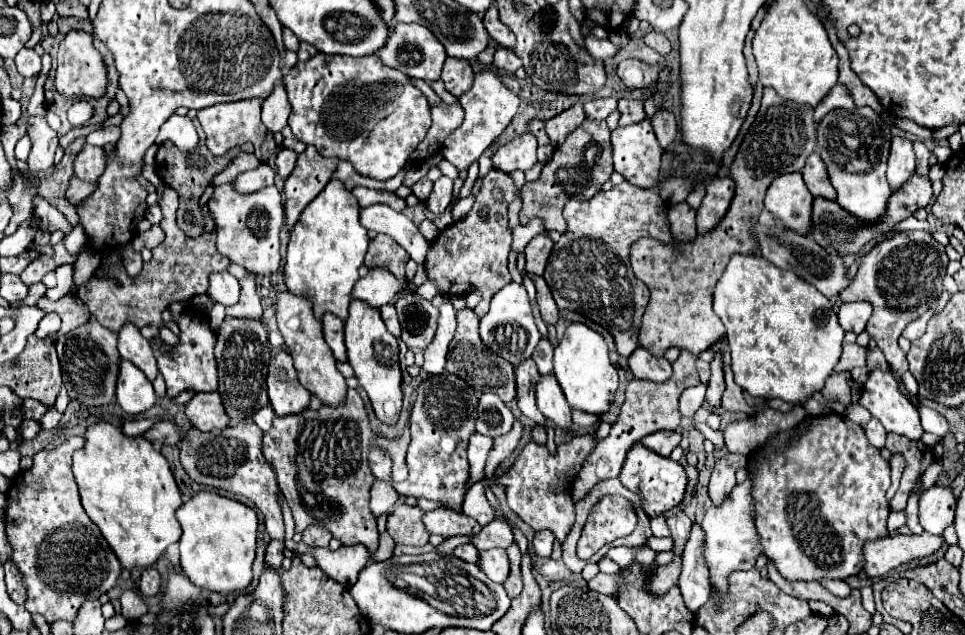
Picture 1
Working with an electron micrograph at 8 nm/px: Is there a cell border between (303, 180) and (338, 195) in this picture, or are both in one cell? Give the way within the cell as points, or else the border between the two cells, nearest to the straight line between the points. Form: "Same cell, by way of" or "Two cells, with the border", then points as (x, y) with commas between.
Two cells, with the border (291, 229), (300, 219), (304, 208), (320, 194), (324, 186), (332, 179)

